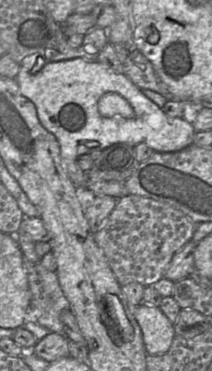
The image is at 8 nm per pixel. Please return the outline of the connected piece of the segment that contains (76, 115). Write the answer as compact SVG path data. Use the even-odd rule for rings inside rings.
M39 55L27 56L20 63L16 80L22 95L36 106L38 119L43 127L56 137L62 166L75 188L86 187L87 181L87 174L78 166L77 158L90 154L95 149L104 150L115 143L135 146L143 142L155 152L168 153L193 144L196 133L193 125L184 118L165 114L124 73L116 73L105 64L83 58L46 61L38 72L31 73L37 57ZM111 92L118 93L129 101L135 112L133 118L100 115L98 102L104 94Z

